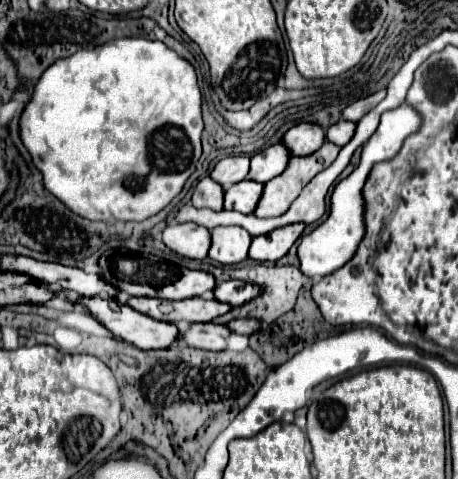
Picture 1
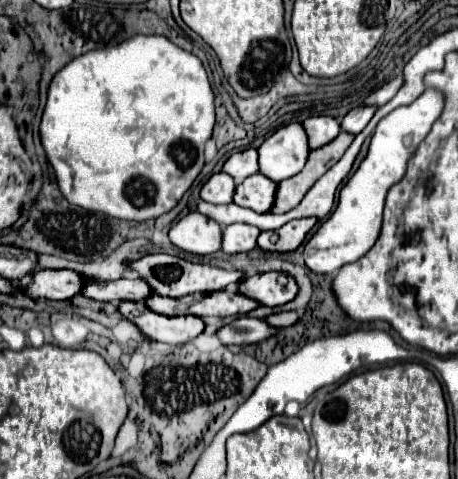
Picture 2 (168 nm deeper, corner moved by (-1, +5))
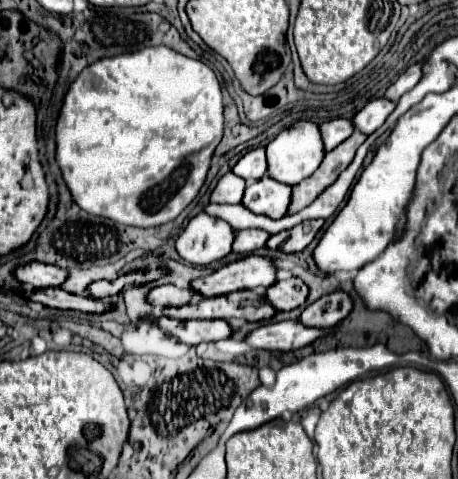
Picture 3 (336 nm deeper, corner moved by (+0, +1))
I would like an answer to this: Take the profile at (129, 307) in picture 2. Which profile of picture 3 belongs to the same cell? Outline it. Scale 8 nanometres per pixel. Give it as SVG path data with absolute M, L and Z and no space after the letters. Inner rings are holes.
M162 317L160 327L166 333L178 337L182 343L188 343L188 345L228 339L234 333L234 329L222 319L214 319L214 321L176 321L176 319Z

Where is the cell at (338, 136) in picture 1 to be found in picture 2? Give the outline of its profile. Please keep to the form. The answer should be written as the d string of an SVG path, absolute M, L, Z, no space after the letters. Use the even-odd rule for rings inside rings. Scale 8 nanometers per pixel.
M355 107L355 109L351 109L341 121L341 129L347 133L353 133L353 135L361 133L365 129L365 125L369 123L369 119L373 117L375 109L377 107Z

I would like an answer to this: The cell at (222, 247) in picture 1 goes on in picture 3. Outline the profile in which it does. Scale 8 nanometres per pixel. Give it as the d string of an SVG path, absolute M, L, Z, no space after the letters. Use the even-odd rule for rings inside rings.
M244 229L244 231L238 231L236 233L236 239L234 239L234 249L236 253L252 253L260 247L266 245L270 233L268 231L262 231L262 229Z

